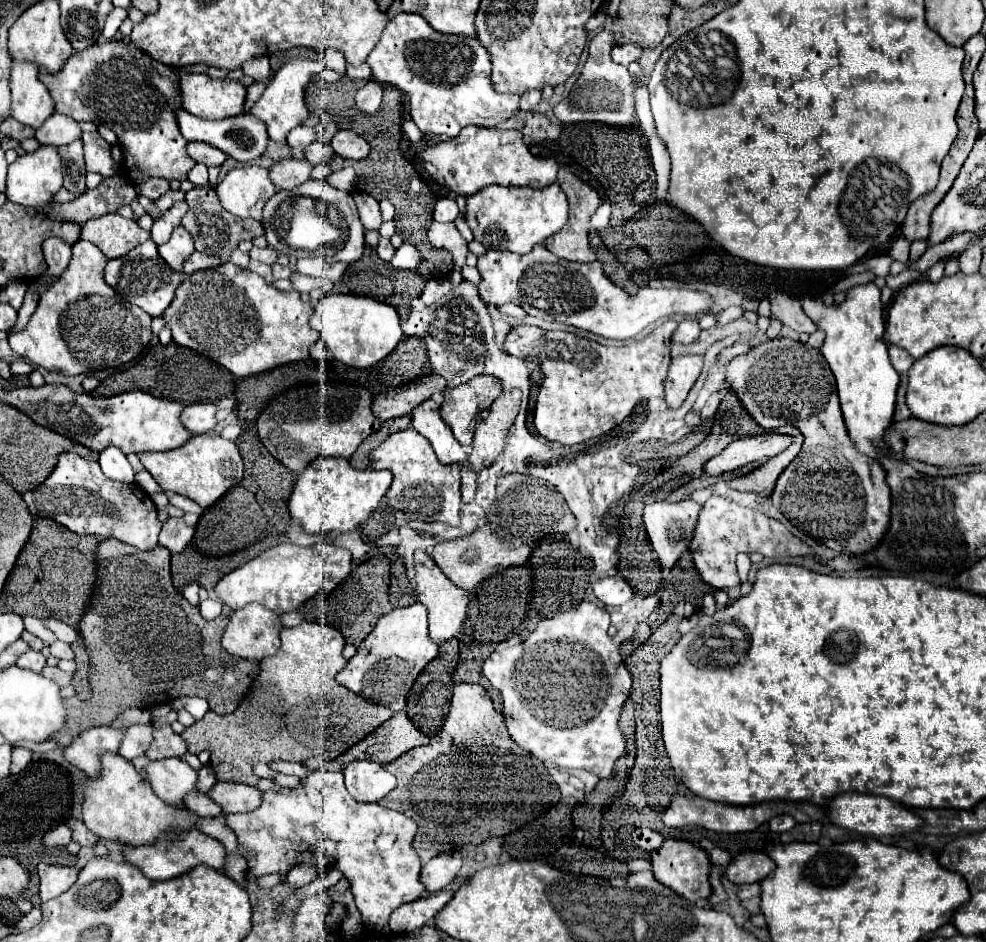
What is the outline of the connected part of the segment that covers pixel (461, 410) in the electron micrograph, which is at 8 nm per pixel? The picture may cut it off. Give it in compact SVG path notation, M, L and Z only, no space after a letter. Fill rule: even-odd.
M475 376L459 388L445 390L441 416L453 430L461 446L472 443L475 418L479 416L479 412L489 408L501 392L501 380L495 376Z

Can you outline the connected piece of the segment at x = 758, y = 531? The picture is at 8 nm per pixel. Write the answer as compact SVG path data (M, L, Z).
M711 498L709 502L705 502L691 546L689 546L695 566L699 570L699 574L703 576L703 580L717 588L733 588L739 586L739 574L737 574L737 566L735 566L735 556L745 552L759 552L765 558L787 558L787 556L809 556L813 558L813 550L799 540L797 536L793 536L781 522L757 512L757 510L749 510L739 506L737 502L729 500L729 498Z

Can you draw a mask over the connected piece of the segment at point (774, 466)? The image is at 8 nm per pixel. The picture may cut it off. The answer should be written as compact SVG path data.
M787 424L787 426L783 426L783 430L785 428L789 428L787 432L793 436L793 444L785 452L781 452L779 456L767 460L763 466L759 466L757 470L749 472L747 476L731 480L729 482L731 488L735 488L739 492L757 492L761 496L769 496L773 492L775 480L781 476L783 468L787 468L787 464L791 464L791 460L799 454L801 444L803 444L803 436L801 436L801 432L795 426Z

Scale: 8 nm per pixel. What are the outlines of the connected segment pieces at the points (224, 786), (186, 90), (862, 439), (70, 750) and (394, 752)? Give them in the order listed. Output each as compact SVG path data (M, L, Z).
M217 782L209 794L213 802L217 802L223 812L251 812L261 804L261 792L255 786L235 784L235 782Z
M183 74L181 106L197 118L221 120L239 116L245 102L245 86L237 80L215 80L205 74Z
M867 284L849 288L845 302L841 304L827 306L820 297L802 297L801 303L807 316L815 322L815 326L825 332L825 344L821 346L821 354L825 356L831 372L835 374L843 418L857 450L871 458L877 458L877 448L881 448L889 456L903 460L903 456L891 452L883 442L885 430L893 424L899 374L891 366L887 346L883 342L885 318L881 290L873 284Z
M95 726L81 732L75 742L63 748L63 756L75 768L83 770L87 776L97 776L101 770L101 754L117 752L125 730L115 730L111 726Z
M395 712L391 720L381 724L375 732L365 736L363 742L357 742L333 762L329 762L329 770L341 770L353 760L371 760L377 764L389 764L411 748L427 744L429 738L411 724L407 712Z

